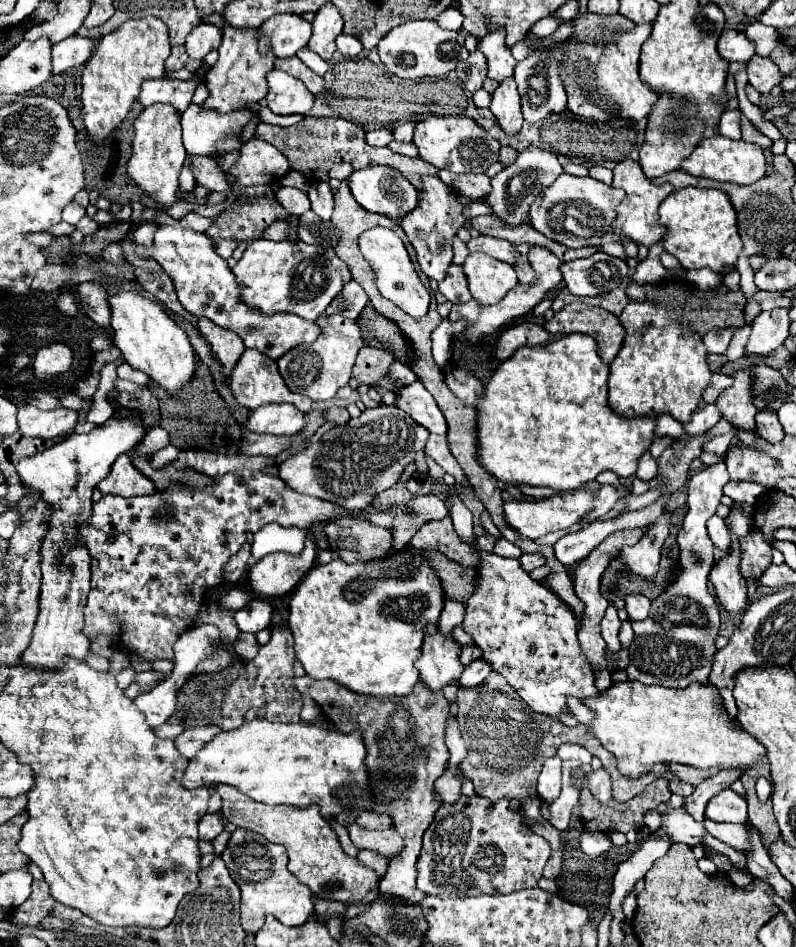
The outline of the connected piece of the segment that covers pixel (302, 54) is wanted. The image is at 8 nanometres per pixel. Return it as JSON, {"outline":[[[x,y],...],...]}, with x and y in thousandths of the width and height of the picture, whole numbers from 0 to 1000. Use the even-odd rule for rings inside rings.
{"outline":[[[386,49],[381,50],[373,55],[373,60],[386,69],[392,75],[398,77],[399,79],[406,80],[411,74],[411,67],[394,54],[391,54]]]}

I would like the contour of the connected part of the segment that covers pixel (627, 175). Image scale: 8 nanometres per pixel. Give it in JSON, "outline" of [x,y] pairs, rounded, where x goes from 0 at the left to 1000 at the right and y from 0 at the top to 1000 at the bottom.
{"outline":[[[785,168],[780,170],[773,178],[770,178],[770,197],[780,197],[788,208],[773,219],[775,223],[775,231],[770,235],[770,244],[775,248],[785,248],[790,250],[793,254],[798,254],[800,259],[810,259],[810,261],[818,261],[820,257],[830,254],[833,248],[838,246],[838,240],[835,235],[830,235],[828,231],[828,216],[833,214],[833,210],[845,202],[845,197],[840,193],[833,193],[833,195],[820,195],[805,181],[805,174],[795,168]]]}

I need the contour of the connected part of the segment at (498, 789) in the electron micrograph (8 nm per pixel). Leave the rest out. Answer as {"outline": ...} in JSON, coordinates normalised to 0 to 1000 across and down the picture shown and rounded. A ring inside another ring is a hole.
{"outline":[[[617,711],[602,725],[592,725],[592,728],[577,725],[574,744],[577,744],[577,753],[574,753],[577,772],[589,793],[584,804],[577,810],[594,825],[597,837],[617,846],[637,842],[637,844],[652,844],[657,848],[662,842],[675,842],[672,833],[675,833],[675,820],[677,820],[682,801],[695,799],[702,787],[712,782],[732,787],[735,791],[740,791],[745,797],[750,797],[758,804],[758,810],[768,814],[770,844],[775,846],[795,844],[814,828],[825,823],[823,817],[809,818],[803,823],[788,823],[785,818],[778,818],[773,810],[773,797],[768,797],[747,780],[747,776],[737,776],[735,766],[710,768],[707,763],[687,755],[667,751],[652,738],[647,728],[627,711]]]}

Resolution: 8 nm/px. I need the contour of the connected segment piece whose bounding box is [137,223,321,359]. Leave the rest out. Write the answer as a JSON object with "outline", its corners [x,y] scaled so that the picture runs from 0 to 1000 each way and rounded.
{"outline":[[[200,238],[195,244],[195,254],[190,263],[172,261],[175,271],[190,271],[195,273],[205,286],[215,293],[222,314],[230,320],[230,324],[247,333],[247,335],[260,335],[275,345],[293,347],[295,352],[303,354],[308,366],[323,369],[333,373],[340,379],[351,379],[358,375],[363,369],[381,364],[381,362],[393,362],[401,356],[403,343],[398,339],[381,337],[371,331],[345,331],[345,333],[330,333],[328,328],[320,328],[318,324],[310,324],[305,316],[300,316],[300,307],[305,305],[290,282],[285,280],[283,273],[278,273],[263,250],[258,246],[247,246],[240,242],[222,238]]]}

